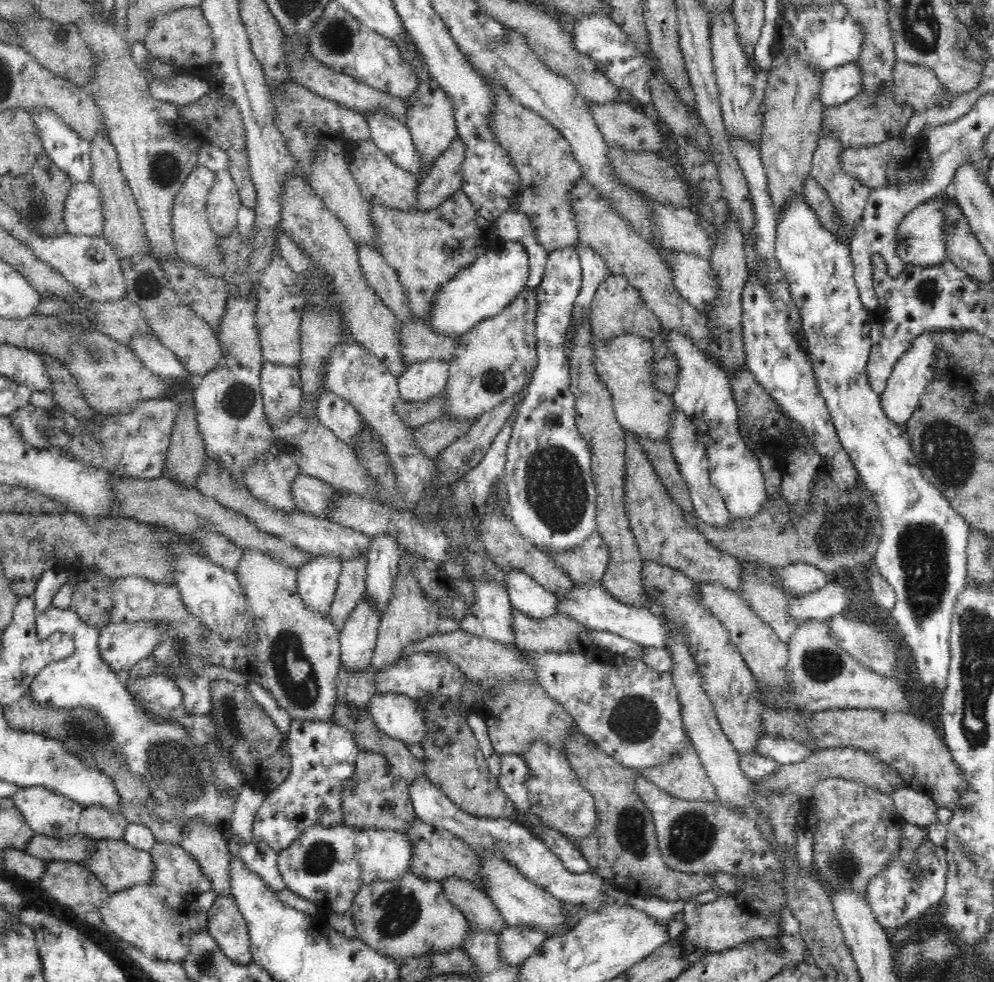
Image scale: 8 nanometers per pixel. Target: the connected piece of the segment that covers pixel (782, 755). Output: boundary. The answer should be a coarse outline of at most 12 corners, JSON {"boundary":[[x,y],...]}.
{"boundary":[[766,733],[757,755],[779,765],[808,760],[813,753],[802,742]]}

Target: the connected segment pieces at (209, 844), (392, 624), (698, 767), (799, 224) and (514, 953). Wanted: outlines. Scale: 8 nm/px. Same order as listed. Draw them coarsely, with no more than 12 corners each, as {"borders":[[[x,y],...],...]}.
{"borders":[[[184,825],[182,848],[218,897],[231,896],[233,856],[221,827]],[[403,549],[371,667],[394,666],[414,642],[458,630],[421,591]],[[692,743],[637,772],[675,798],[717,800]],[[802,192],[775,257],[836,435],[882,513],[872,566],[943,695],[971,527],[866,368],[850,247]],[[507,926],[499,934],[501,961],[523,963],[546,939],[531,926]]]}

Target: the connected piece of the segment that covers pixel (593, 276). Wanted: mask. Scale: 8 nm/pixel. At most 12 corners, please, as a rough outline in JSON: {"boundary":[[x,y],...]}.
{"boundary":[[575,244],[582,286],[566,335],[570,360],[574,332],[591,318],[595,291],[612,272],[594,249]]}

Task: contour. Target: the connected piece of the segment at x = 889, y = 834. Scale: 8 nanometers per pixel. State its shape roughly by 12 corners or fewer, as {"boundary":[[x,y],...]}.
{"boundary":[[830,778],[807,804],[812,868],[867,897],[899,850],[893,798]]}

